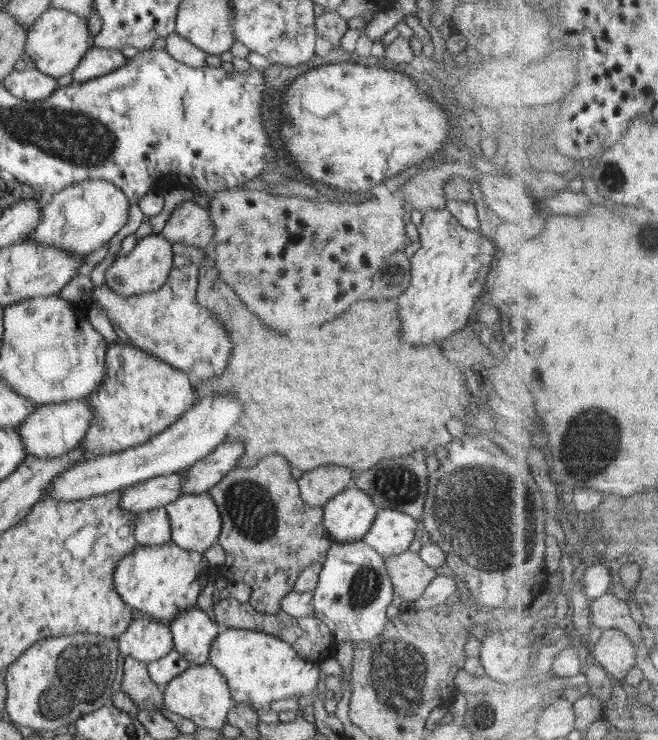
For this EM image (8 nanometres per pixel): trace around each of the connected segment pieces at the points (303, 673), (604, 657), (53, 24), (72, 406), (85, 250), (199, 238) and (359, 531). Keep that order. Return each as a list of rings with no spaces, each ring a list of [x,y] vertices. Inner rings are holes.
[[[228,628],[214,638],[208,662],[226,678],[232,699],[256,712],[268,708],[276,700],[292,696],[310,698],[320,682],[320,664],[304,660],[296,649],[274,635],[250,629]]]
[[[613,628],[603,632],[593,656],[613,678],[623,681],[632,668],[638,667],[640,649],[628,633]]]
[[[50,6],[49,10],[46,10],[28,30],[25,52],[36,64],[36,69],[56,78],[57,81],[60,76],[73,74],[73,70],[79,66],[90,48],[88,47],[89,35],[87,21],[84,18]]]
[[[87,397],[60,402],[60,404],[44,404],[37,407],[19,424],[18,434],[20,434],[27,456],[42,458],[42,460],[56,458],[79,446],[92,423],[92,417],[94,417],[94,412]]]
[[[94,178],[70,184],[57,193],[42,208],[40,223],[28,234],[29,240],[44,246],[56,246],[74,254],[90,254],[106,242],[128,222],[130,202],[118,186]]]
[[[190,199],[176,205],[165,226],[158,234],[171,243],[178,242],[198,248],[210,246],[214,250],[215,230],[210,210]]]
[[[351,485],[325,505],[321,524],[333,544],[348,545],[363,541],[377,510],[368,494]]]

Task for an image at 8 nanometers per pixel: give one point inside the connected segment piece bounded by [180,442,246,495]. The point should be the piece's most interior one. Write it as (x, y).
(200, 478)

